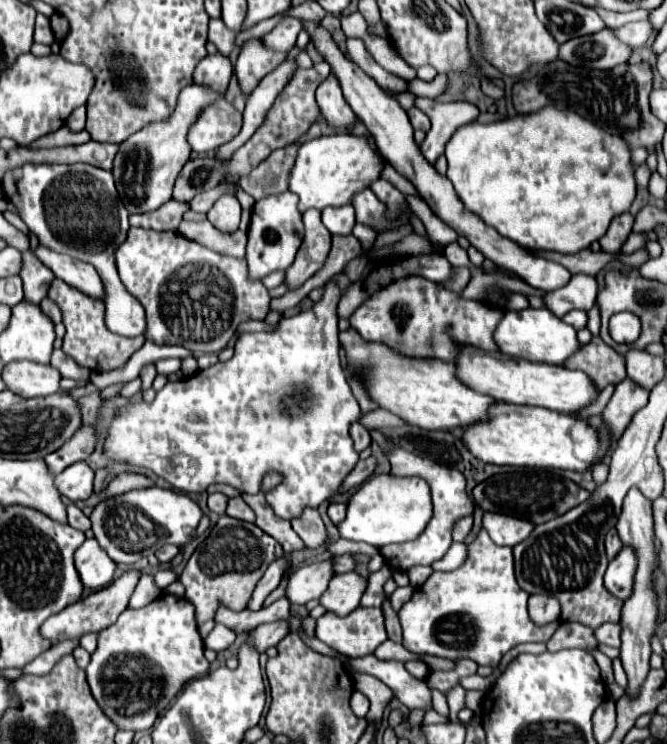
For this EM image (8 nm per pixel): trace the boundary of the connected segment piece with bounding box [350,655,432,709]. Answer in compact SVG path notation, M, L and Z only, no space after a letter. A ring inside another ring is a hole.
M368 655L360 659L350 659L350 663L356 671L370 673L378 677L382 683L386 683L394 691L394 697L408 709L416 707L432 709L432 697L426 683L410 675L402 661L380 661L374 655Z

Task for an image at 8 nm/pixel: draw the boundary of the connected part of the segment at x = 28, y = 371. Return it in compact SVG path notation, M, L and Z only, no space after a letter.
M12 363L12 367L4 367L6 387L24 397L46 397L60 391L60 371L52 365L40 363Z

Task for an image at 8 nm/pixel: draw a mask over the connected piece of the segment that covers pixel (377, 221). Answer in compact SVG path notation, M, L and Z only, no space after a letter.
M362 189L352 197L352 207L356 211L356 221L364 225L372 225L378 231L388 229L388 223L384 219L386 207L378 201L372 189Z

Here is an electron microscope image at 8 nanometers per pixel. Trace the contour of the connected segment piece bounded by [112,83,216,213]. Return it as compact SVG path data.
M192 83L180 93L178 107L168 123L152 123L148 127L142 127L140 131L136 131L136 135L130 135L124 143L120 143L112 171L120 199L130 213L156 211L160 205L170 201L172 183L192 151L186 141L188 127L192 125L192 119L196 119L196 115L200 113L200 107L212 101L216 101L216 95L208 95L204 87L196 87L196 83Z

